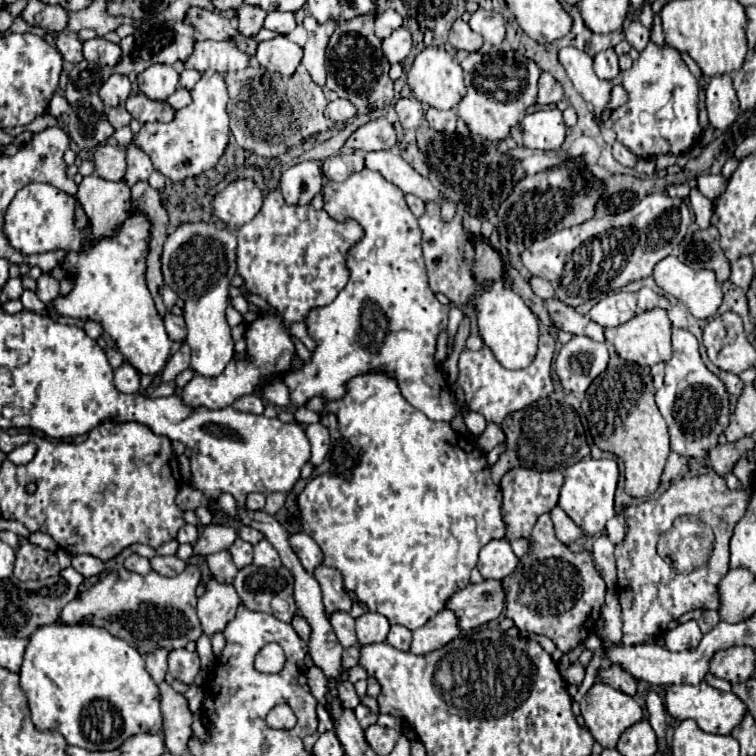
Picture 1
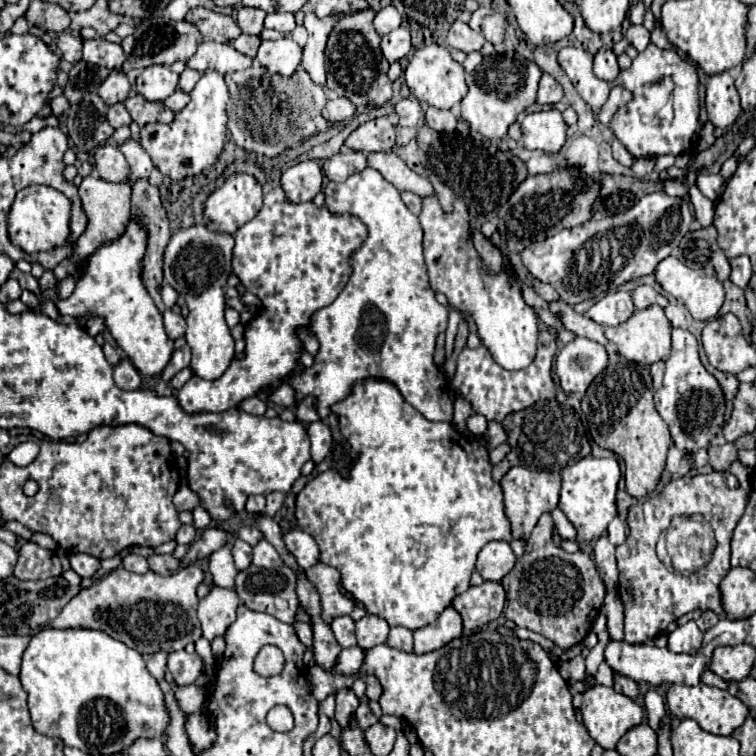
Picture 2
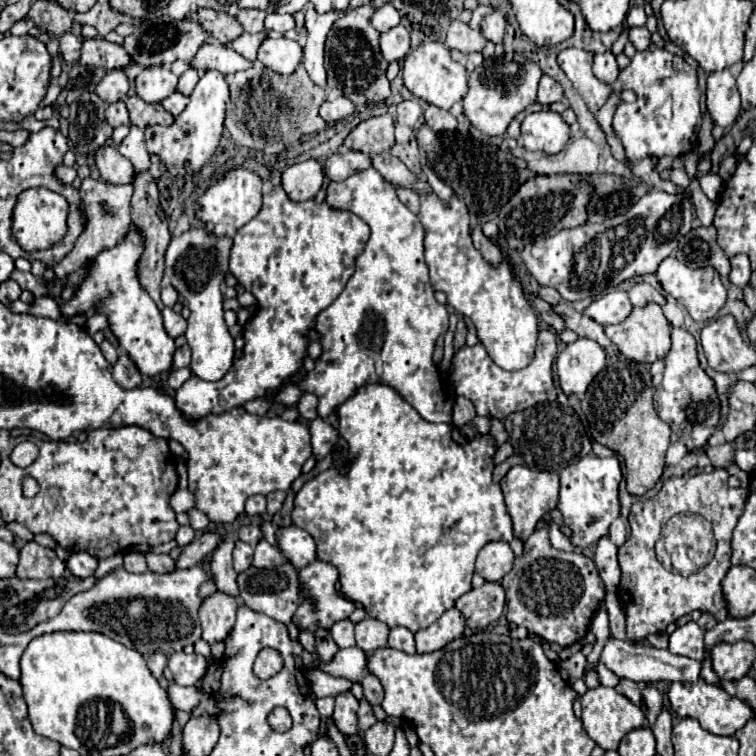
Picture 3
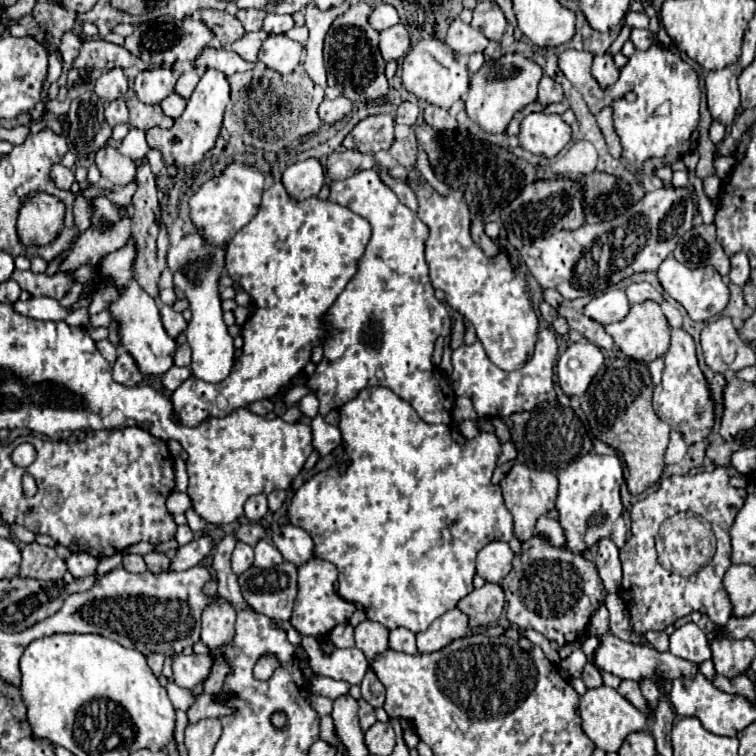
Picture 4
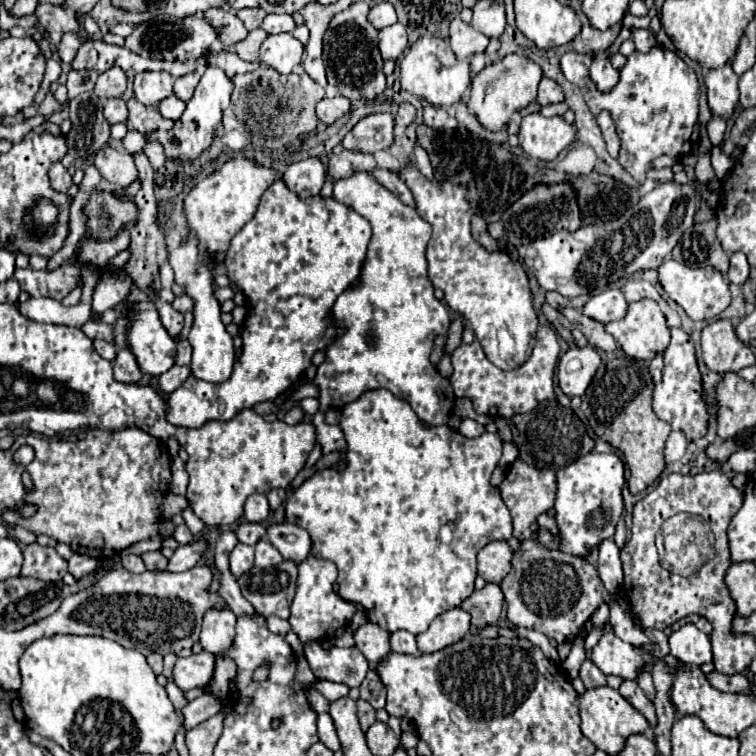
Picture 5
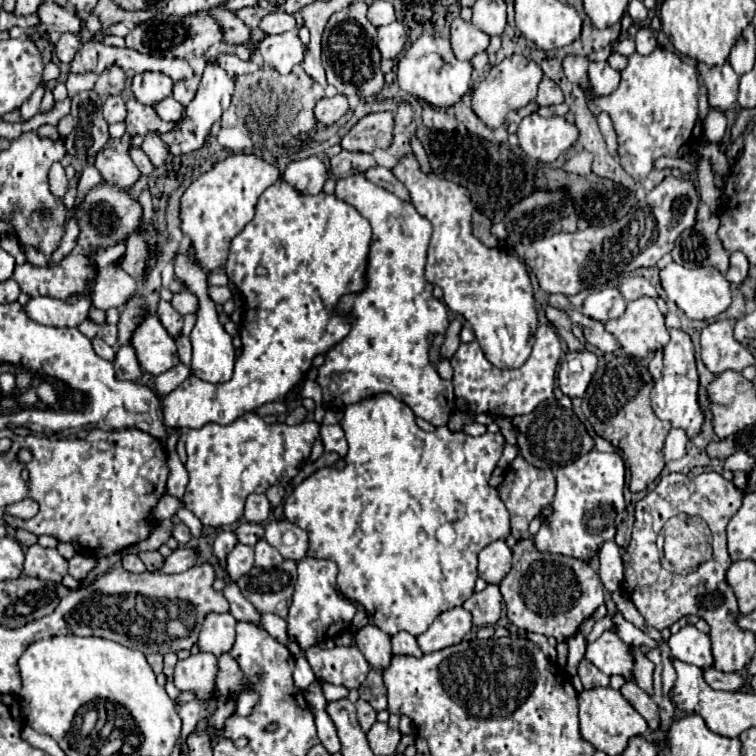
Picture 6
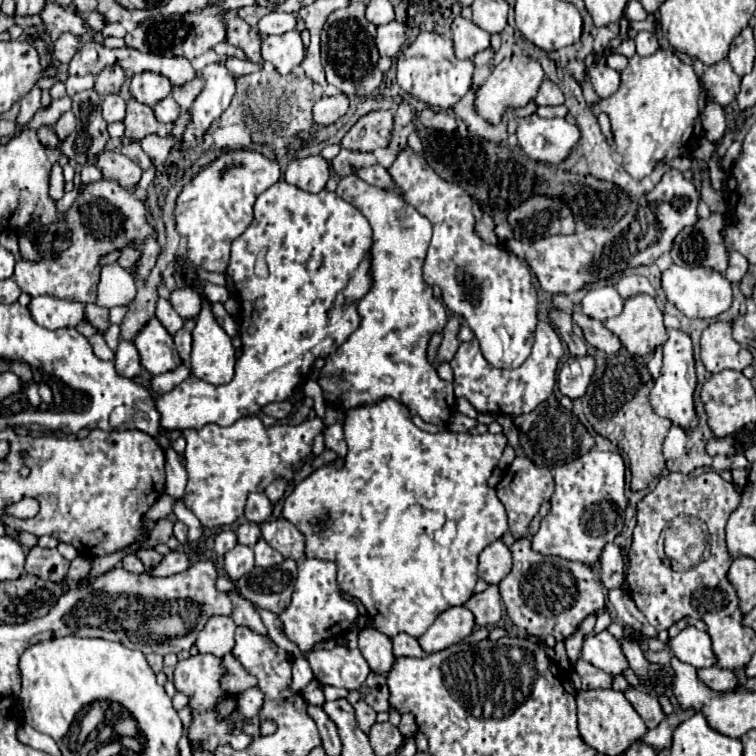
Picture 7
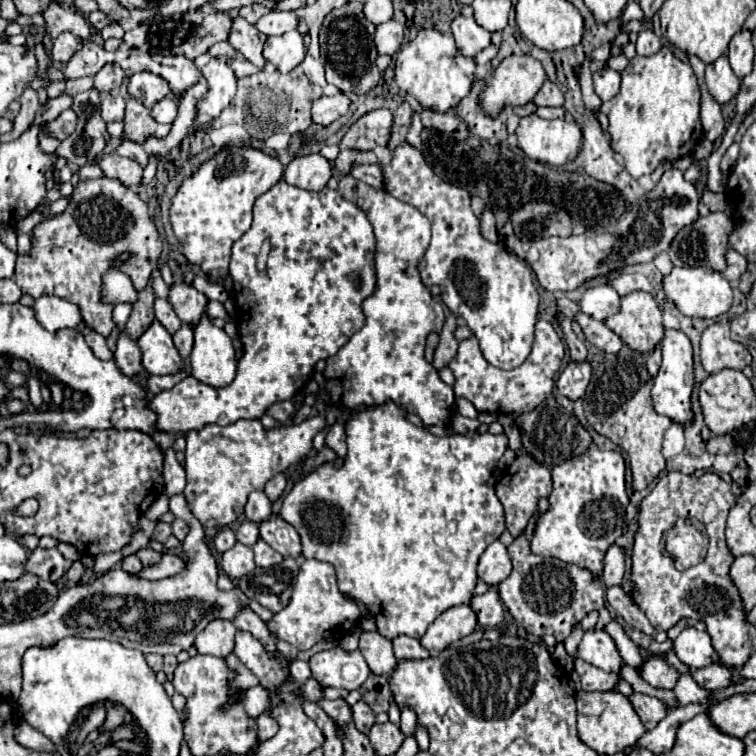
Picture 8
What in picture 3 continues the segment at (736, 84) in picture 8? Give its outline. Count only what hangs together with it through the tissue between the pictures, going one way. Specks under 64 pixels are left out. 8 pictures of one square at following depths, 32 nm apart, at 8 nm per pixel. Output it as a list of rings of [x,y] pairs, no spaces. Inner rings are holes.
[[[728,70],[712,72],[708,76],[706,108],[712,122],[720,128],[730,126],[740,114],[740,94],[736,88],[736,78]]]

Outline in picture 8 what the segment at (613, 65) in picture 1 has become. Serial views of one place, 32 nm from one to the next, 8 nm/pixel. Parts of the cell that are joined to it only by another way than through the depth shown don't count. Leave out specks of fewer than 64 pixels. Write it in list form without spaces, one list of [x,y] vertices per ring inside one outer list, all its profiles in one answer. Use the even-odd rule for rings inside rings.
[[[608,66],[596,70],[592,78],[594,78],[594,90],[602,100],[614,98],[616,92],[620,90],[620,74]]]

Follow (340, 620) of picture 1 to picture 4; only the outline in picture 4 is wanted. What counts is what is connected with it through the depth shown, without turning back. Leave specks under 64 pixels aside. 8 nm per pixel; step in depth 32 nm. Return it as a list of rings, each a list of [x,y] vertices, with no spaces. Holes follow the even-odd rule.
[[[350,622],[338,624],[336,628],[332,628],[330,638],[336,644],[336,648],[350,648],[350,646],[354,646],[354,628],[352,628],[352,624]]]

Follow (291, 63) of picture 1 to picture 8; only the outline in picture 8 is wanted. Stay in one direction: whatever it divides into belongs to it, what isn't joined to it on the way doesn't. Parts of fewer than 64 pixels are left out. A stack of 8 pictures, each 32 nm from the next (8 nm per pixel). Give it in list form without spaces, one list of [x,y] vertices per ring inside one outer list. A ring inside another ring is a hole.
[[[290,30],[282,36],[268,36],[264,42],[264,58],[274,64],[282,74],[296,68],[306,56],[306,48],[298,30]]]

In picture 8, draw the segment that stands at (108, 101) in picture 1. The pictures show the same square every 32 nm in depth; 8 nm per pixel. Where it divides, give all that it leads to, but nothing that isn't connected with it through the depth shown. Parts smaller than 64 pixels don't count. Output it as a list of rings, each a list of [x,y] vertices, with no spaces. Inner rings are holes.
[[[106,64],[96,76],[94,76],[94,88],[104,94],[104,92],[112,92],[118,90],[120,84],[124,80],[124,70],[118,64]]]

